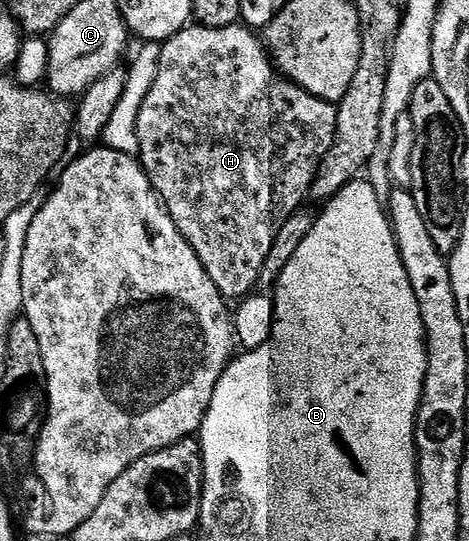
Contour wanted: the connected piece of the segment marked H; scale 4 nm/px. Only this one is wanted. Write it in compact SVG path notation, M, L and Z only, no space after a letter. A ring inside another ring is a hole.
M190 24L185 27L184 30L179 31L175 36L171 36L166 42L160 43L161 55L159 56L159 64L157 65L157 71L155 72L155 80L151 84L151 92L147 92L147 96L143 100L143 108L139 108L139 116L137 117L137 135L139 136L139 148L137 154L139 155L139 161L141 166L145 170L145 175L149 177L150 184L153 185L153 191L157 194L158 198L165 203L166 210L169 211L169 215L173 217L173 223L179 228L181 235L187 240L187 244L191 244L191 248L195 248L195 252L199 256L201 263L205 265L205 271L207 276L211 276L211 284L215 284L215 288L219 288L219 292L224 296L226 300L240 300L252 293L254 293L255 287L261 279L261 269L263 264L267 260L267 252L271 252L271 244L275 244L275 236L279 232L279 228L283 228L283 224L293 214L298 213L302 209L301 201L306 201L309 198L309 190L313 186L313 181L317 175L317 169L320 168L321 162L327 156L327 152L331 148L333 143L333 137L335 136L335 118L332 113L325 114L321 118L321 122L317 118L308 118L305 113L308 110L321 110L326 109L326 102L321 98L311 96L311 92L307 92L303 88L296 86L290 78L286 78L280 70L277 69L276 65L271 61L271 55L263 45L262 39L258 37L256 33L250 27L244 24L238 24L236 26L228 26L227 28L207 28L200 24ZM301 113L298 118L285 118L288 114ZM250 118L253 121L253 126L245 126L245 121Z

